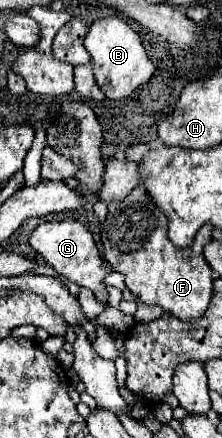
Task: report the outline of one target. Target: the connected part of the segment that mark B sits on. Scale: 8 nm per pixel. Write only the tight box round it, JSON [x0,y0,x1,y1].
[85,17,155,99]

